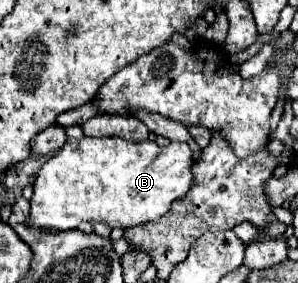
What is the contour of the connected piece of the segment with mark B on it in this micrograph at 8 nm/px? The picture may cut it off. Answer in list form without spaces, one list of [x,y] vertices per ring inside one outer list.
[[[82,137],[82,139],[72,139],[68,141],[54,157],[50,157],[38,171],[38,177],[34,181],[34,195],[30,199],[30,217],[28,217],[28,225],[32,227],[40,227],[40,229],[48,229],[48,231],[66,231],[66,229],[76,229],[80,225],[80,221],[104,221],[110,227],[136,227],[148,221],[154,221],[158,217],[162,217],[168,209],[170,203],[174,199],[180,199],[182,195],[186,195],[194,183],[194,175],[192,175],[192,167],[194,167],[194,151],[190,149],[188,143],[170,143],[168,147],[160,147],[156,141],[128,141],[122,137]]]

